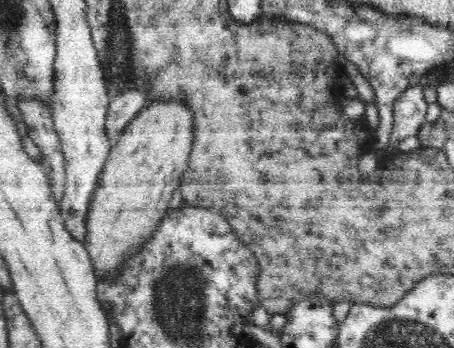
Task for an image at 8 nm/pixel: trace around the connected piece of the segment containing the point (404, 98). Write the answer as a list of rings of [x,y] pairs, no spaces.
[[[421,85],[409,86],[395,100],[393,107],[394,126],[390,138],[390,146],[407,136],[417,135],[420,126],[425,123],[429,106]]]

